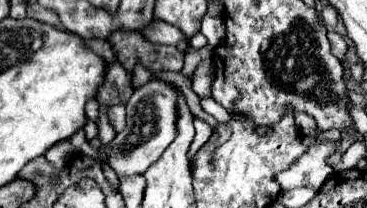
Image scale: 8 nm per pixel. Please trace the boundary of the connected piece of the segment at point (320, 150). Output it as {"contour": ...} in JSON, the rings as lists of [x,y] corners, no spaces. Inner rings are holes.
{"contour":[[[325,140],[307,146],[307,152],[291,164],[291,168],[283,170],[277,178],[283,190],[291,188],[315,188],[319,190],[325,180],[333,174],[333,166],[329,166],[329,158],[337,152],[341,140]]]}

